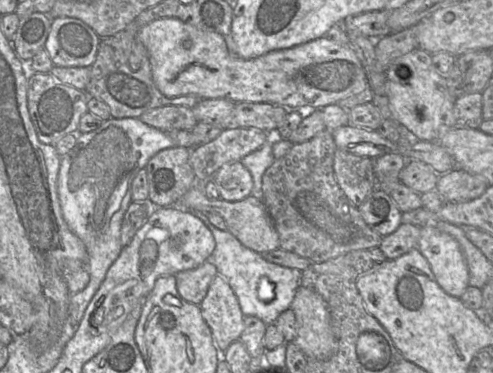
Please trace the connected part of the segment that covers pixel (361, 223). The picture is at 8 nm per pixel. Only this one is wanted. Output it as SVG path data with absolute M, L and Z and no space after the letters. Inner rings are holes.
M325 129L308 141L293 144L281 158L275 159L262 177L261 200L279 235L281 249L322 263L352 251L378 248L383 236L369 227L358 208L340 188L334 172L334 155L337 147L332 131Z

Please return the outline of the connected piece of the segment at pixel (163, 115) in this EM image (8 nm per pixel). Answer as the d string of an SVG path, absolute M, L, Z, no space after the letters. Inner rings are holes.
M181 105L157 107L143 113L139 118L144 123L161 131L175 129L191 131L198 123L192 108Z

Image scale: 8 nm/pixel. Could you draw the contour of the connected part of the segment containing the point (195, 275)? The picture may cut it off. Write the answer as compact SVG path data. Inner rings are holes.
M210 260L194 269L180 271L175 274L177 291L184 300L200 305L217 274L217 268Z

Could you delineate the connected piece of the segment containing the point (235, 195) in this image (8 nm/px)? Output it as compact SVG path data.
M241 161L221 166L213 176L220 198L226 201L240 201L252 194L253 178Z

